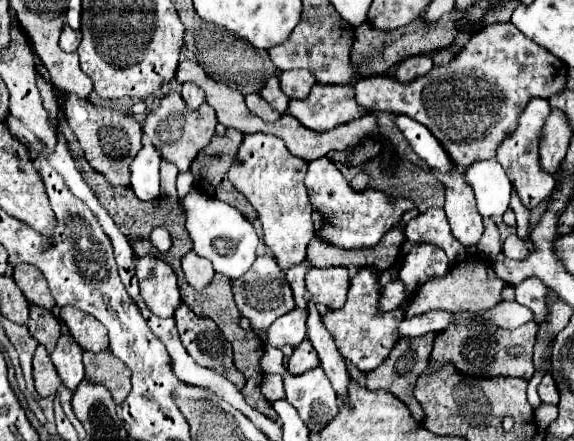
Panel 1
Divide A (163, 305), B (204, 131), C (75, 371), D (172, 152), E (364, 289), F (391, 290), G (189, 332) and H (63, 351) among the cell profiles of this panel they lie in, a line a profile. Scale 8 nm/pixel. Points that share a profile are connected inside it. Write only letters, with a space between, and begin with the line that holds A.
A
B D
C H
E
F
G

